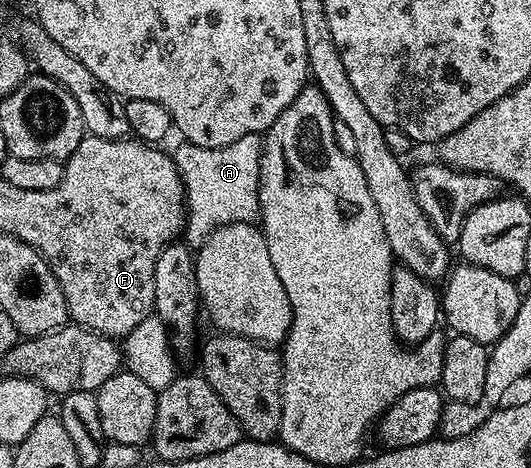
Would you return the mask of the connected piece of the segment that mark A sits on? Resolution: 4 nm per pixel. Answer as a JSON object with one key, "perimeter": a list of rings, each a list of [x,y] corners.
{"perimeter":[[[241,136],[241,140],[233,140],[233,144],[225,144],[225,148],[201,148],[186,140],[180,143],[173,150],[173,157],[183,177],[183,197],[187,200],[186,241],[198,248],[213,231],[230,222],[254,223],[259,217],[262,137]]]}

